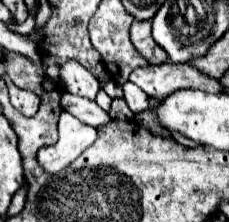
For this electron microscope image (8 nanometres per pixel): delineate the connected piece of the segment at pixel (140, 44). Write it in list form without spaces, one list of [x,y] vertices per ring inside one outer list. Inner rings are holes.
[[[134,20],[132,28],[130,28],[130,38],[132,38],[136,50],[140,50],[140,54],[144,54],[144,58],[148,58],[150,64],[162,64],[168,60],[168,54],[152,38],[150,20]]]

